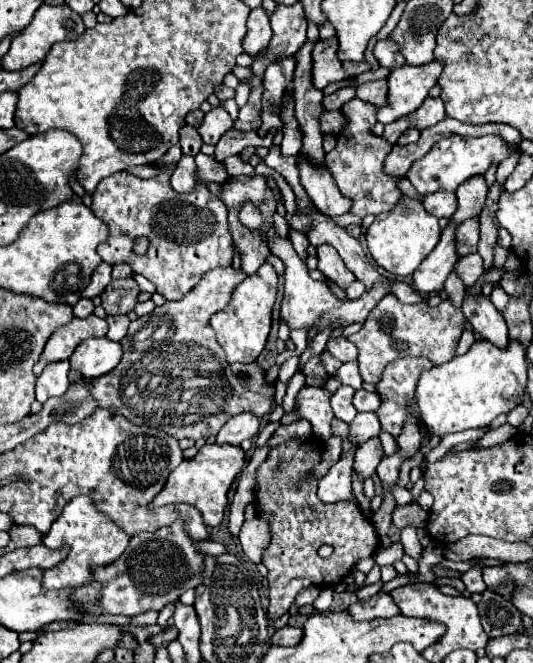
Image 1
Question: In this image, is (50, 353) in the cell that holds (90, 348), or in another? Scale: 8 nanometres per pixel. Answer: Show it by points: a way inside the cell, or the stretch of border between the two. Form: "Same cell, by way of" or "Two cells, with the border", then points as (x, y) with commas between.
Two cells, with the border (69, 360), (71, 358), (71, 355), (75, 352), (75, 349), (83, 341), (85, 341), (85, 339), (107, 336)

